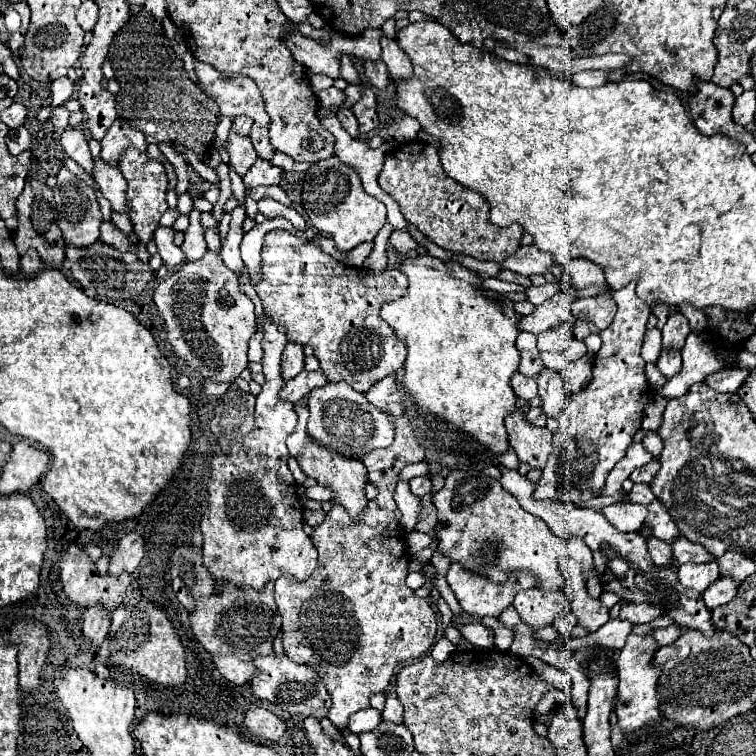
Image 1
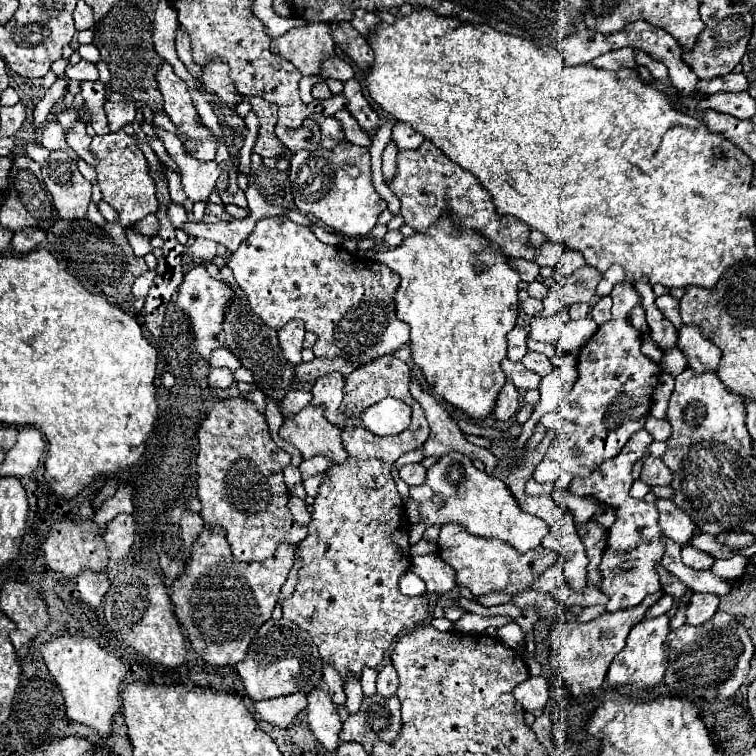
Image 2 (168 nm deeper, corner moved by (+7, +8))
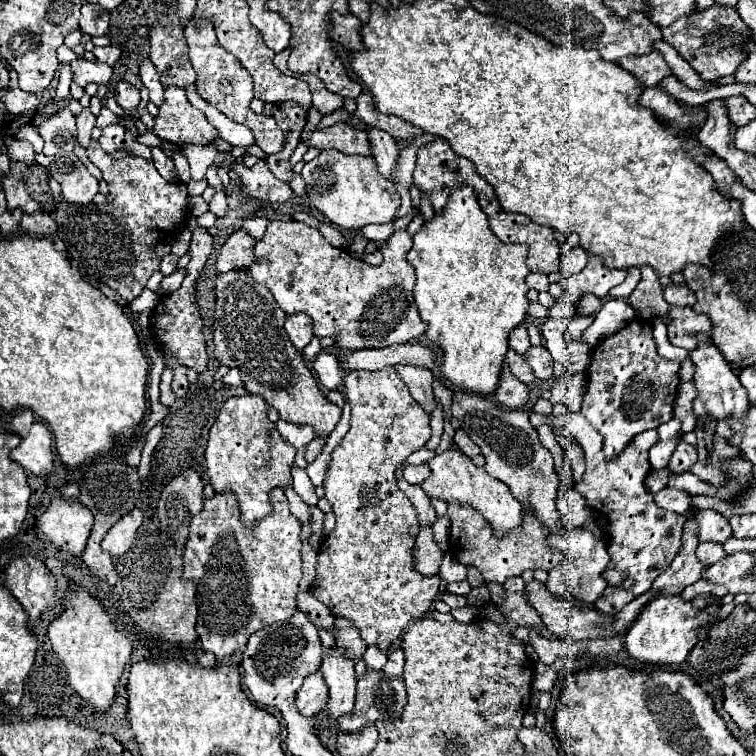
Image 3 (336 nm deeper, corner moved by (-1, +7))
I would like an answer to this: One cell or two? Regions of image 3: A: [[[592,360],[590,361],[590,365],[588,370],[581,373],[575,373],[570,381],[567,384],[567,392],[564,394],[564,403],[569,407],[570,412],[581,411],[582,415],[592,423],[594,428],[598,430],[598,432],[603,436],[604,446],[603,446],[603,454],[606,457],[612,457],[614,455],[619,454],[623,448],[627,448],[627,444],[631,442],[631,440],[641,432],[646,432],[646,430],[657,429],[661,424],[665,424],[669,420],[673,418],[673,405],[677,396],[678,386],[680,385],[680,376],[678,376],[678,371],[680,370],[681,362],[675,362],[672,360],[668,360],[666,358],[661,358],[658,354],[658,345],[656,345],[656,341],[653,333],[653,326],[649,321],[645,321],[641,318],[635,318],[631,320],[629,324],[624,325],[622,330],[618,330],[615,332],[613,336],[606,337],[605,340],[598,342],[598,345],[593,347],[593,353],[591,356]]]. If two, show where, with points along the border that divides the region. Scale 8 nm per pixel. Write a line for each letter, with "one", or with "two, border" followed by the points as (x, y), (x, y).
A: two, border (585, 372), (586, 388), (582, 394), (581, 410)

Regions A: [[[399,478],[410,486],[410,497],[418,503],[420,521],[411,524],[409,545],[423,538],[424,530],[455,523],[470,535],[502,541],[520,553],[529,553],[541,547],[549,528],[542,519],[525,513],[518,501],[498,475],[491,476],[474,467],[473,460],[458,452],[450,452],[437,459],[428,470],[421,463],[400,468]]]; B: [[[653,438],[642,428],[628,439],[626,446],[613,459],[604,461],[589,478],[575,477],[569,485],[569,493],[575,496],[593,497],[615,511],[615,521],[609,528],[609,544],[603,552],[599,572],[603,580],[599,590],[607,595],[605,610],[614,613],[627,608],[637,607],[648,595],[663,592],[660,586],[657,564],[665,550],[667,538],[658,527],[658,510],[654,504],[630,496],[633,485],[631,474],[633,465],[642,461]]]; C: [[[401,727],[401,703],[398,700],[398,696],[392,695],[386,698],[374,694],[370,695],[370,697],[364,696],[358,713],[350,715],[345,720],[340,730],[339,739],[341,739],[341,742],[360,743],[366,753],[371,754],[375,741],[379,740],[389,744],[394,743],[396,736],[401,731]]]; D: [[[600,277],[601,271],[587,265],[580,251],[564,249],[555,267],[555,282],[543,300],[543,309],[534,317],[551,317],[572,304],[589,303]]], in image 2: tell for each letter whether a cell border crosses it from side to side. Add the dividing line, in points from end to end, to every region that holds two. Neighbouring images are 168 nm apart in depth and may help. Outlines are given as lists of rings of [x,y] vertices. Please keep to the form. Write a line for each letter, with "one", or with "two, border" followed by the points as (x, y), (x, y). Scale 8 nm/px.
A: two, border (427, 470), (425, 481), (410, 487)
B: one
C: one
D: two, border (586, 264), (569, 275), (555, 275)

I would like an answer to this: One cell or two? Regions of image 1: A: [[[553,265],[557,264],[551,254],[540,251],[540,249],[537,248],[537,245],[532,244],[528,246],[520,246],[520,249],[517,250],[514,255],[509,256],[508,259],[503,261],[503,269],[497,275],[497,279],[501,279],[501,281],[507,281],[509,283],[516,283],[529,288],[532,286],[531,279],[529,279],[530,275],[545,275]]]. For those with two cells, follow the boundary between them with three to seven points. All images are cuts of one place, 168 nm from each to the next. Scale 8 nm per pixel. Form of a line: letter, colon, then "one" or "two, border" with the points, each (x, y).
A: two, border (503, 269), (509, 268), (528, 276)

